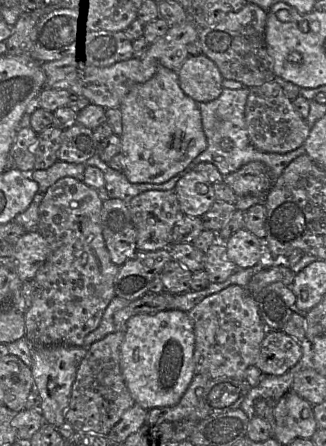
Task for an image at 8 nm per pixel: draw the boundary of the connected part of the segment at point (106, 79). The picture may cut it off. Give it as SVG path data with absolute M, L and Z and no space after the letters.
M187 20L180 25L170 27L167 33L156 43L149 45L139 58L117 62L108 67L96 67L82 58L62 57L58 60L41 63L46 78L46 87L63 89L72 95L86 98L89 103L107 108L119 108L122 99L137 84L151 79L161 67L178 71L185 60L191 56L188 45L198 40L200 28Z

